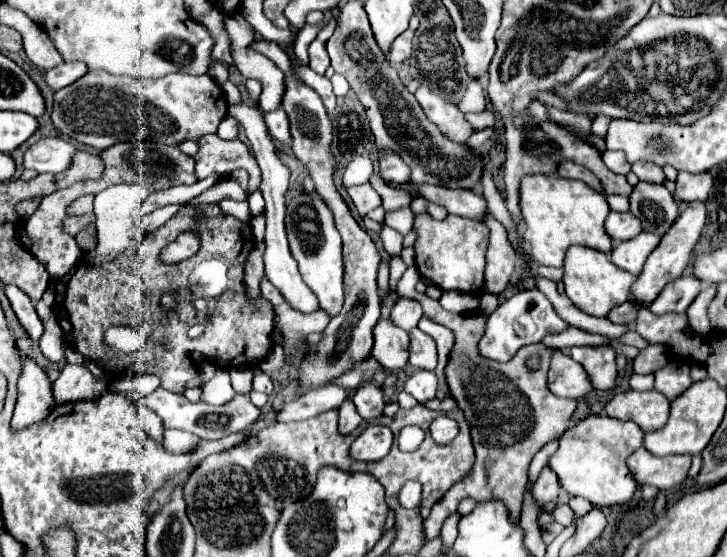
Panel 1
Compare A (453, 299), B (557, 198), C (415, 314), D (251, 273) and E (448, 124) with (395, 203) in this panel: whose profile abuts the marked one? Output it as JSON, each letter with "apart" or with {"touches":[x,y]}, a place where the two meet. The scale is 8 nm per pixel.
{"A":"apart","B":"apart","C":"apart","D":"apart","E":"apart"}

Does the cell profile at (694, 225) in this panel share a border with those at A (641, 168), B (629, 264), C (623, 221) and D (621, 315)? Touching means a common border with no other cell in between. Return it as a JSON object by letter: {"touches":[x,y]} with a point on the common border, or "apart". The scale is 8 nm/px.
{"A":"apart","B":{"touches":[648,256]},"C":"apart","D":{"touches":[634,302]}}

